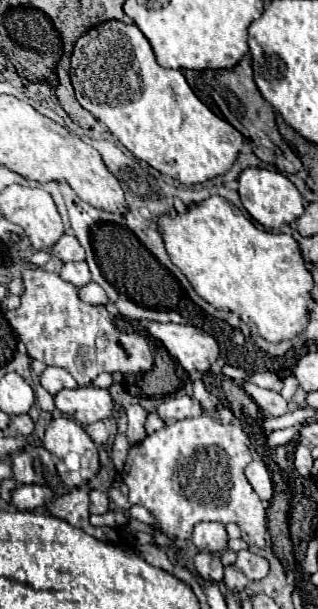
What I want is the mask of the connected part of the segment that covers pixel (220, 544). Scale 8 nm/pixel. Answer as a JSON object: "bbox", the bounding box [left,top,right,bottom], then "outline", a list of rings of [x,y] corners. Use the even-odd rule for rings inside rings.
{"bbox":[192,522,228,552],"outline":[[[200,522],[200,524],[194,526],[192,542],[194,542],[200,550],[222,552],[222,550],[226,550],[228,534],[226,534],[226,530],[224,530],[224,524],[220,524],[220,522]]]}

